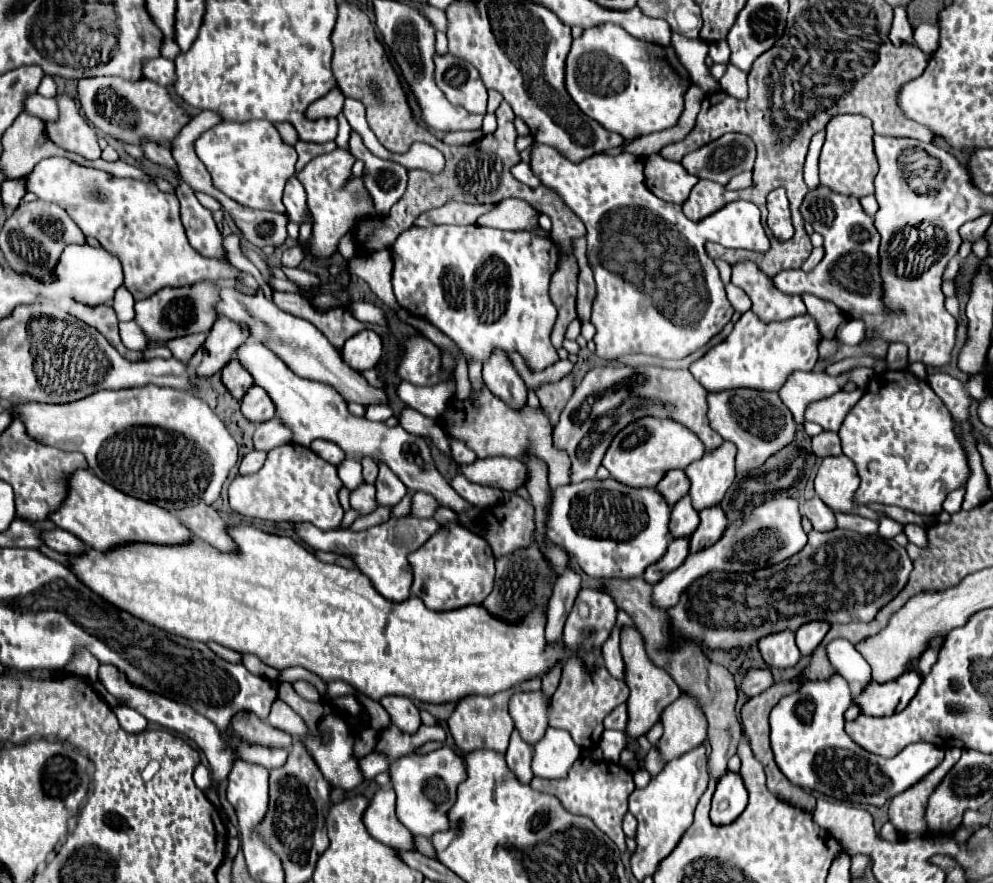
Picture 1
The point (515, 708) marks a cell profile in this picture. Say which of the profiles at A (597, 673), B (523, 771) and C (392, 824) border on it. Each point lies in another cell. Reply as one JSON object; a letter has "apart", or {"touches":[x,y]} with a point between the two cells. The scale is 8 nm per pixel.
{"A":{"touches":[549,712]},"B":{"touches":[522,737]},"C":"apart"}

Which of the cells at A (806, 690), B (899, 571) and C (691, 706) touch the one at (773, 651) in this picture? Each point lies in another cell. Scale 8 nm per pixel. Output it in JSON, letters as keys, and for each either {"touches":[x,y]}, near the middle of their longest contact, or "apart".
{"A":"apart","B":{"touches":[777,631]},"C":"apart"}

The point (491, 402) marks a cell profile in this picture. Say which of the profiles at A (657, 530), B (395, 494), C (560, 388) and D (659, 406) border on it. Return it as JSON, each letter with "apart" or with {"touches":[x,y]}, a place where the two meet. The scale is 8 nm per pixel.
{"A":{"touches":[560,486]},"B":"apart","C":{"touches":[547,415]},"D":{"touches":[564,450]}}

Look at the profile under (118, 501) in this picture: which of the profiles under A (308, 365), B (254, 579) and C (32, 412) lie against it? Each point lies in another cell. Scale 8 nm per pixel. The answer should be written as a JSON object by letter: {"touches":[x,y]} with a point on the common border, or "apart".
{"A":"apart","B":{"touches":[139,541]},"C":{"touches":[129,494]}}

